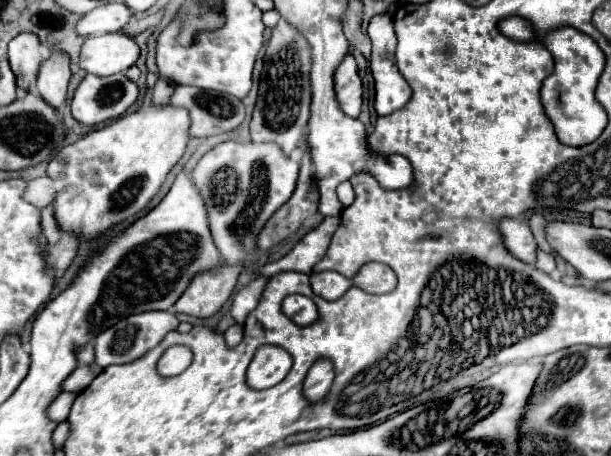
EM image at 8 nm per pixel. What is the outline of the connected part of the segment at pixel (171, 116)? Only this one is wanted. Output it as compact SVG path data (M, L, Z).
M143 104L135 112L123 114L101 130L93 130L79 142L61 148L49 162L47 174L57 190L55 198L55 218L63 230L75 230L83 238L93 238L113 224L119 224L135 214L139 214L145 204L157 194L165 182L169 170L185 154L189 142L189 112L173 104Z

